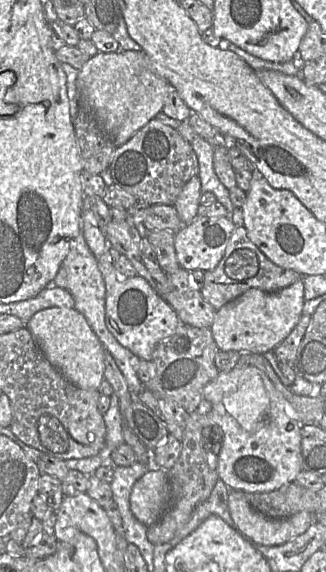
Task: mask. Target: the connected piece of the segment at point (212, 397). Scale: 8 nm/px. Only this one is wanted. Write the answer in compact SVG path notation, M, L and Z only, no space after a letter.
M236 366L230 371L219 372L217 377L207 383L203 389L203 399L200 402L199 407L195 411L202 415L203 418L207 418L209 426L203 427L201 434L208 439L208 436L212 432L212 428L220 430L222 433L222 442L217 455L217 472L219 478L230 488L230 490L243 491L248 493L265 493L277 490L282 486L290 484L295 481L297 475L302 471L302 454L301 454L301 424L295 419L295 415L289 406L287 400L276 389L275 385L268 378L268 376L258 368L254 366Z

